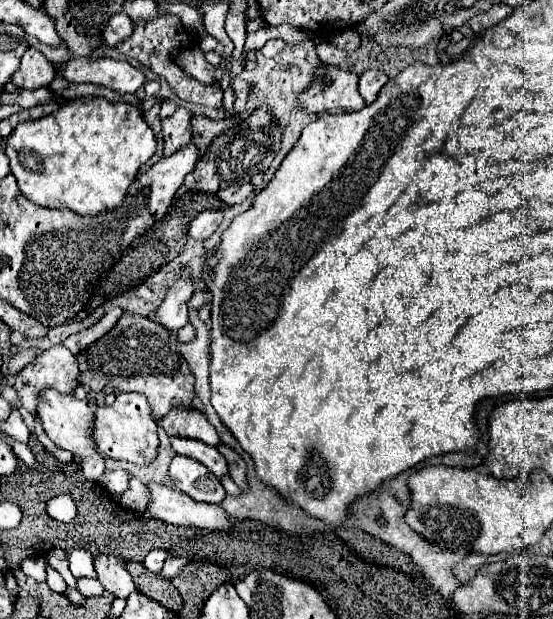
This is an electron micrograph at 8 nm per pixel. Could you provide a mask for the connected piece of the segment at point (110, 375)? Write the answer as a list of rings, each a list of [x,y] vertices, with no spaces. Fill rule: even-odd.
[[[125,312],[97,344],[87,346],[87,350],[77,356],[77,362],[81,386],[103,390],[111,384],[117,392],[139,392],[147,396],[155,420],[167,416],[173,406],[193,406],[193,376],[187,372],[187,362],[177,352],[175,336],[145,316]]]

